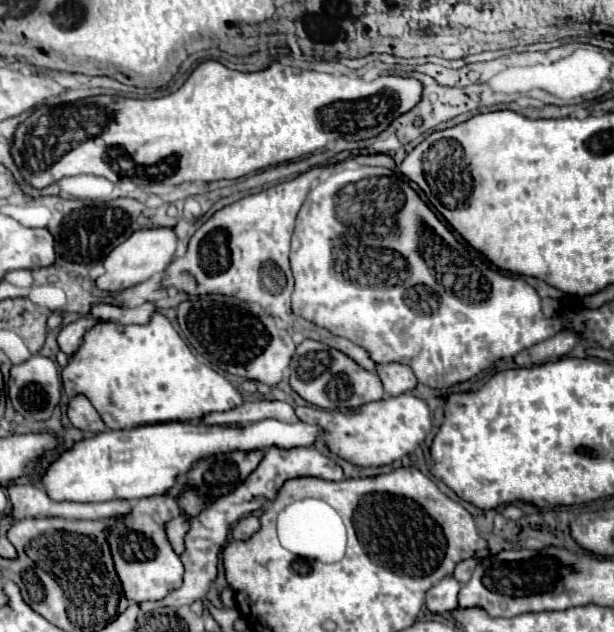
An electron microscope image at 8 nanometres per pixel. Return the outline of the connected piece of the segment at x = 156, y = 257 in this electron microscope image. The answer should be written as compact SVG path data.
M158 227L158 229L140 229L136 233L132 233L130 239L126 239L122 245L118 245L106 259L104 259L104 267L106 273L102 277L96 279L96 285L104 291L112 291L112 293L120 293L128 287L134 287L146 279L150 279L154 273L164 271L170 261L172 255L176 253L176 245L178 245L178 235L174 233L172 227Z

